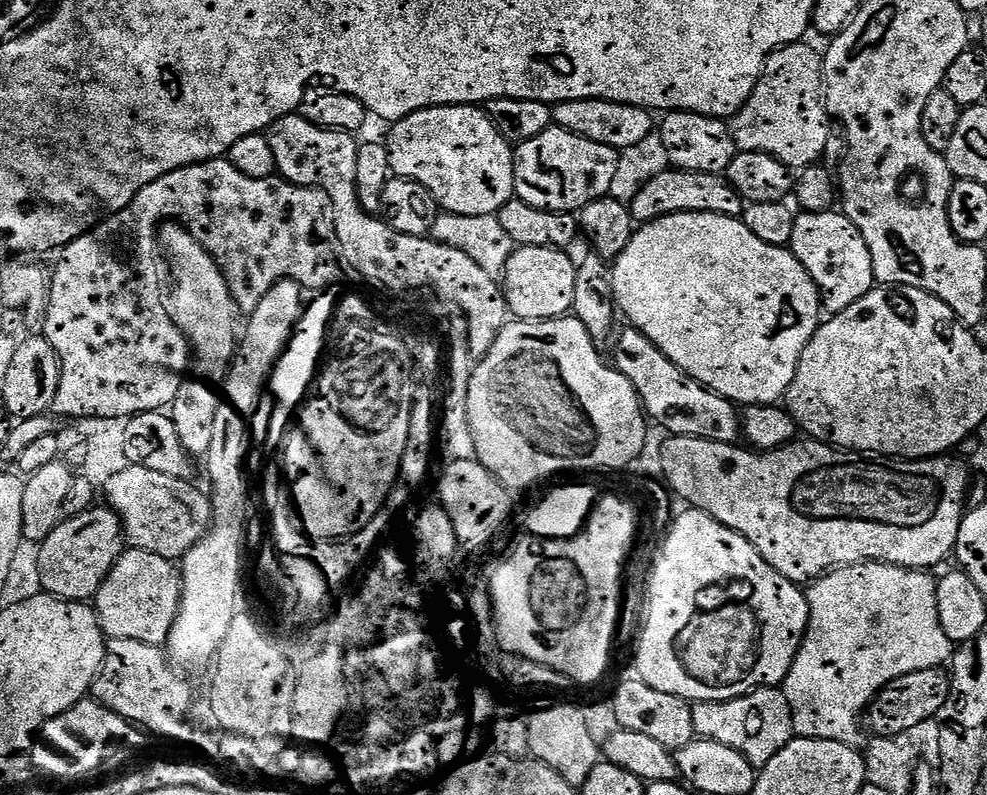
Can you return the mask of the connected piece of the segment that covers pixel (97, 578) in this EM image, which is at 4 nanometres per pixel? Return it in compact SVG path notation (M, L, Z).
M93 506L88 511L69 516L41 543L41 586L49 596L60 600L88 602L110 574L118 558L126 550L124 526L111 507Z

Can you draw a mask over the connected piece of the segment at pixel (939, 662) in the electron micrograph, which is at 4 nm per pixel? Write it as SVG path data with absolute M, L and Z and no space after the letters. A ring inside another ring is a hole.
M869 562L836 568L815 581L814 612L818 619L814 624L814 634L805 639L796 663L792 665L790 680L796 683L800 691L801 706L812 715L817 737L855 741L856 719L863 712L865 715L866 709L886 685L902 678L902 674L923 668L938 668L947 665L948 659L953 659L954 642L940 620L938 580L932 575L928 570Z

